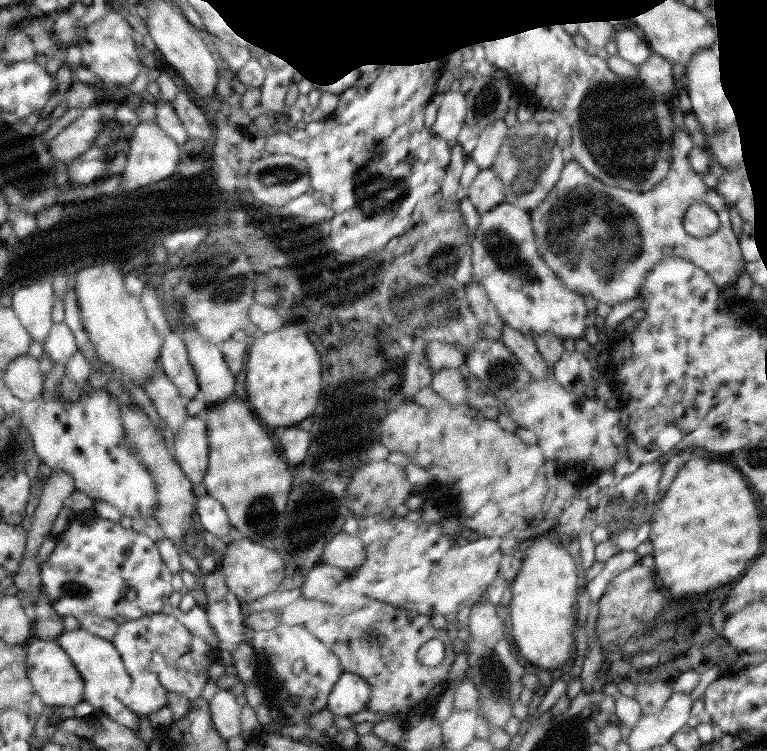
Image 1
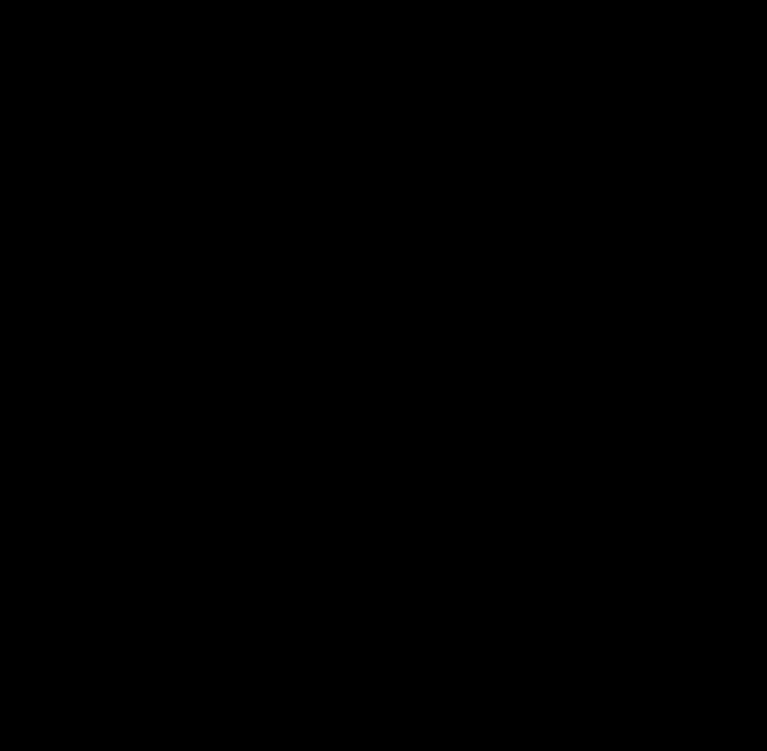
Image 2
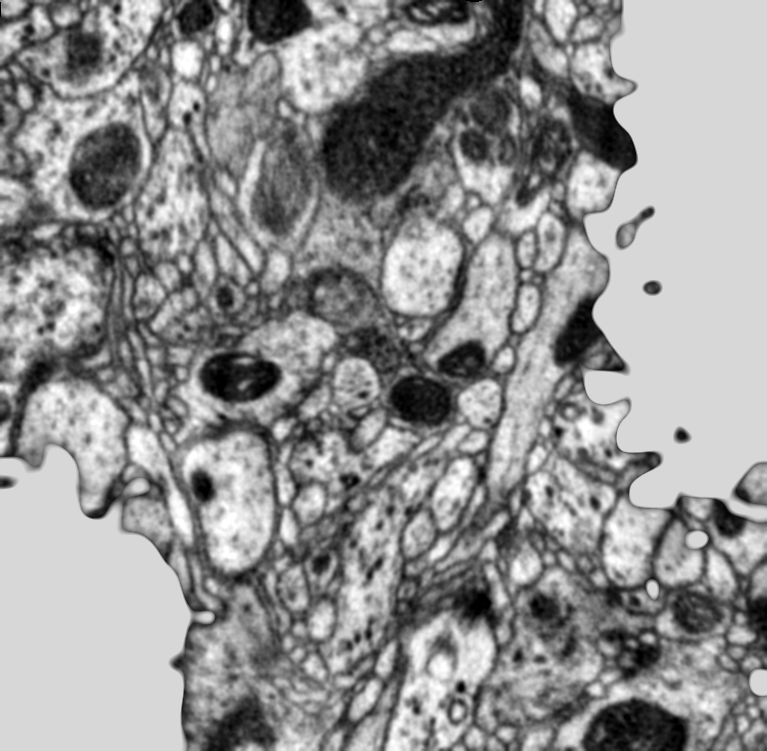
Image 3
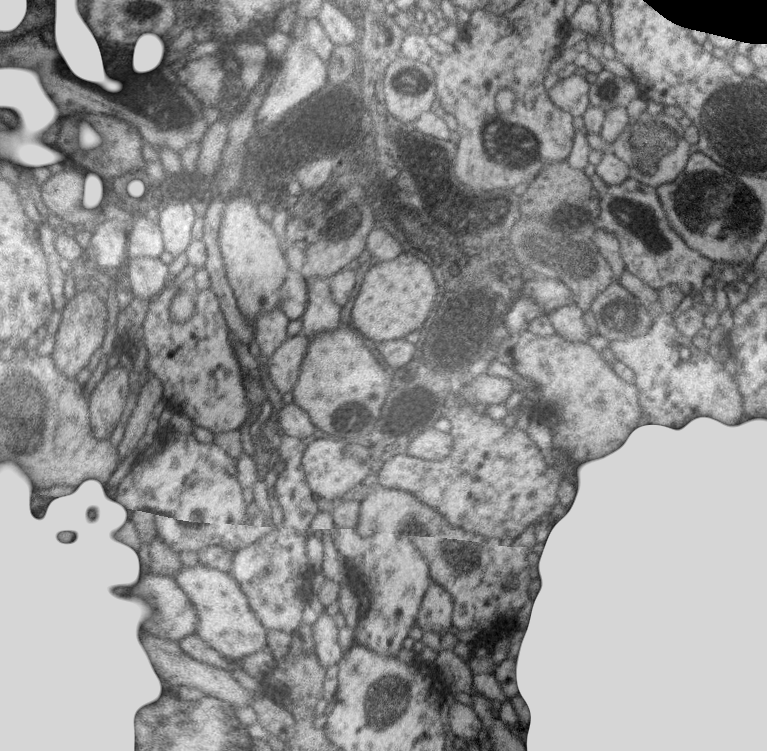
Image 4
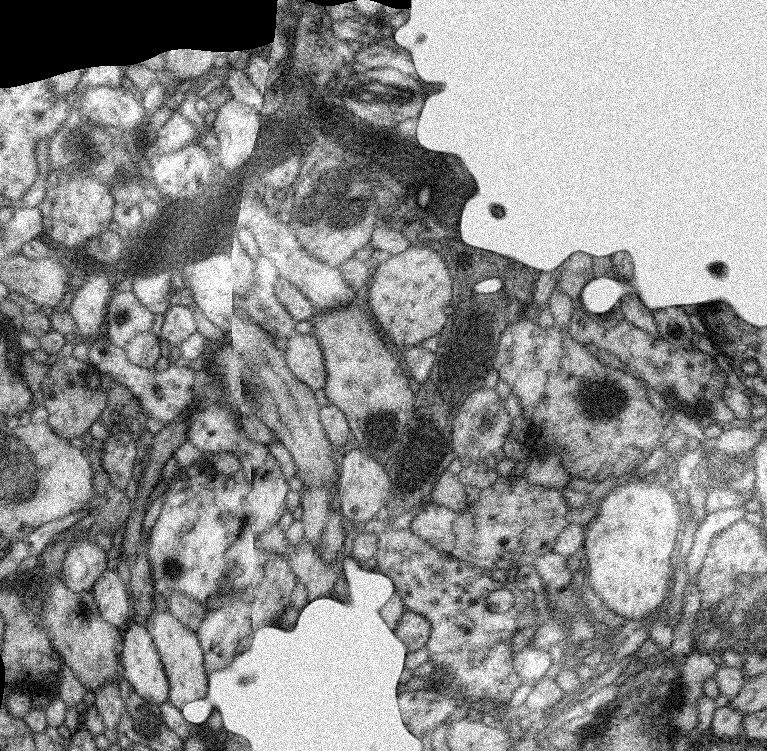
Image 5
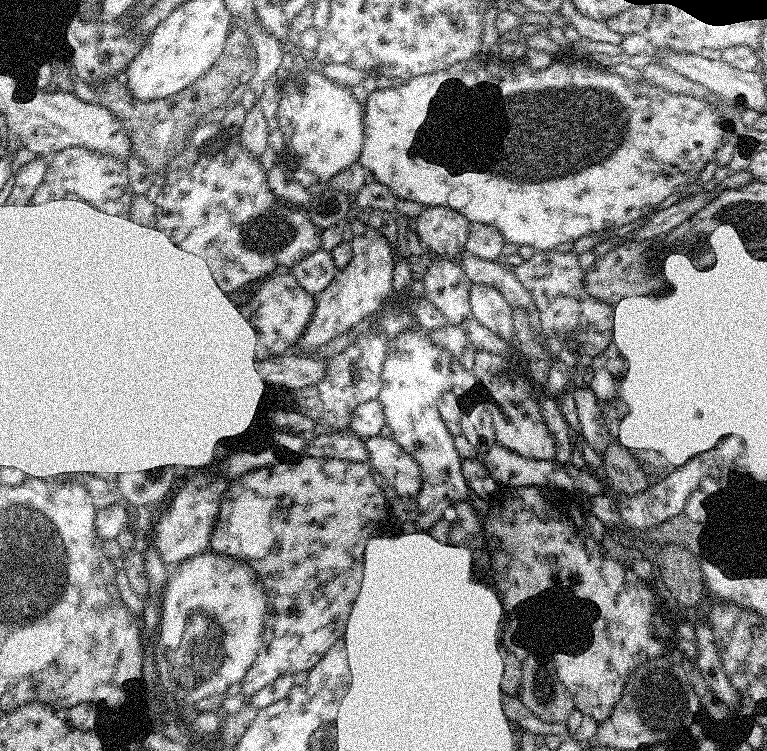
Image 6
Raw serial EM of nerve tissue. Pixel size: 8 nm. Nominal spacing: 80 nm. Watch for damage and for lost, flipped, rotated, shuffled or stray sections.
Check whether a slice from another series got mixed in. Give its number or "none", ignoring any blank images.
6

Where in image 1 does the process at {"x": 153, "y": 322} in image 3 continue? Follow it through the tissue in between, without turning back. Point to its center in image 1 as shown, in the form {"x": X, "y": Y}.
{"x": 525, "y": 351}

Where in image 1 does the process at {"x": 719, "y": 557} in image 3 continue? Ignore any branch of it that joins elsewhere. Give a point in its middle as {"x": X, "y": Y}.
{"x": 16, "y": 727}

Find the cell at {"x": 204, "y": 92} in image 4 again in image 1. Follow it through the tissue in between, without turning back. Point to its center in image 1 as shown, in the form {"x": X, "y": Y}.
{"x": 78, "y": 138}

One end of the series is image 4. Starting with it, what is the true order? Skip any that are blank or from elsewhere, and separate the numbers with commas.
4, 1, 5, 3

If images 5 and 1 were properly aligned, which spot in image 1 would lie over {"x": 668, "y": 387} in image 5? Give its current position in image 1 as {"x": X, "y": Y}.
{"x": 563, "y": 446}

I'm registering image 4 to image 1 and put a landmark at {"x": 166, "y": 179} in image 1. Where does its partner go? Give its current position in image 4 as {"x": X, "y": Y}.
{"x": 311, "y": 93}

